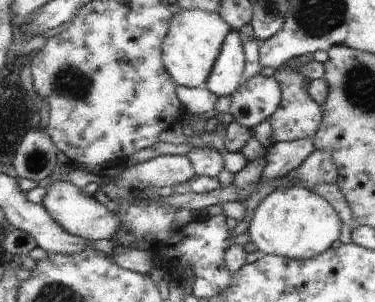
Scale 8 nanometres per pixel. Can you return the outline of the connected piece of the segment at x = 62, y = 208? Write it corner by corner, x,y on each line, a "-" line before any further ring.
58,176
50,180
41,204
55,218
55,222
59,222
69,234
88,241
111,239
119,232
119,228
122,228
119,216
115,212
111,212
111,209
102,205
93,195
81,192
81,188
74,186
70,181
60,180

